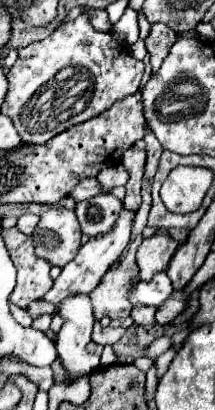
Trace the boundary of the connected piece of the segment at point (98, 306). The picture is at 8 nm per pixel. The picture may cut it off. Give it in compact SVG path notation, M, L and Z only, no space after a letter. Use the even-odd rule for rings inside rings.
M148 129L148 133L146 133L146 137L144 137L144 141L146 141L146 153L148 153L148 159L146 159L146 171L144 171L144 183L142 183L142 205L140 205L140 209L136 211L136 217L134 217L134 223L132 223L132 239L130 239L130 243L128 243L128 249L120 255L120 259L104 273L104 277L100 279L100 283L98 283L98 287L90 293L90 299L92 299L92 307L94 307L94 319L96 321L100 321L102 319L102 315L106 315L106 317L110 317L110 319L126 319L128 315L130 315L130 311L132 311L132 305L130 305L130 301L128 301L128 289L132 287L132 283L138 279L138 265L136 265L136 251L138 251L138 247L140 247L140 243L144 241L144 237L142 237L142 229L146 227L146 219L148 219L148 213L150 213L150 207L152 207L152 195L150 195L150 191L152 191L152 179L154 179L154 173L156 173L156 169L158 169L158 163L160 163L160 155L162 155L162 145L156 141L156 137L154 137L154 133Z

